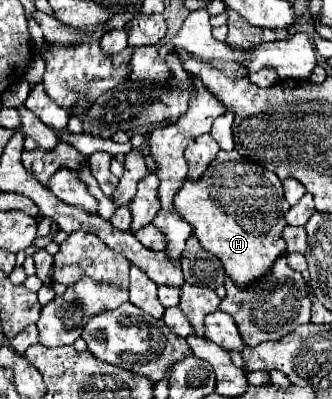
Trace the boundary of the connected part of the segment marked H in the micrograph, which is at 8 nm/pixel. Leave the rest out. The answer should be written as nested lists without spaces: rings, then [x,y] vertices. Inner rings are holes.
[[[220,150],[204,176],[200,176],[198,180],[186,178],[174,196],[174,208],[186,222],[192,224],[192,232],[198,236],[200,246],[214,254],[224,264],[226,274],[242,288],[248,286],[252,280],[264,276],[272,268],[276,256],[286,250],[282,232],[286,228],[284,214],[290,204],[284,200],[280,178],[274,172],[266,172],[260,164],[240,156],[236,150]]]

